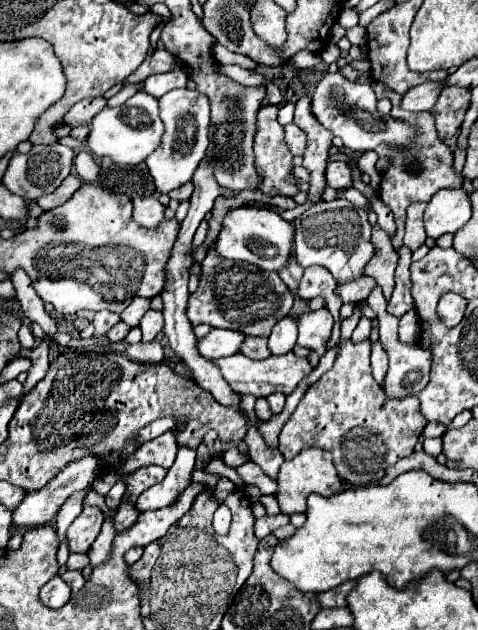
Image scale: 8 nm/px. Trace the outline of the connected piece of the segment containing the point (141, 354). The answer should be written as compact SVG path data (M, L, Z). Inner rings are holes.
M152 341L152 343L136 343L136 345L126 345L124 353L140 363L162 363L162 355L160 355L160 343Z

